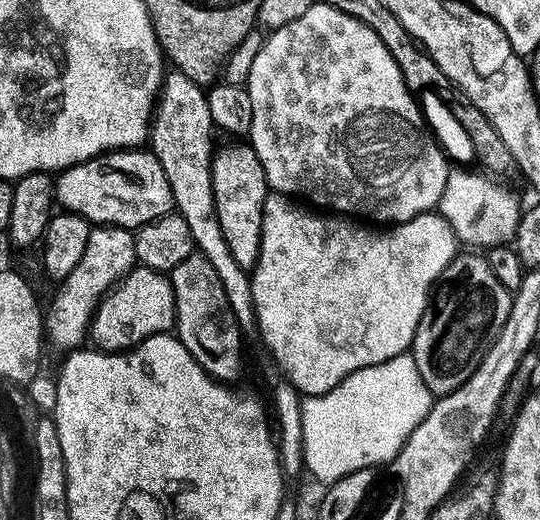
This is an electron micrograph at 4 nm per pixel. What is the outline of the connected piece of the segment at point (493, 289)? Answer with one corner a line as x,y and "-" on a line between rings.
458,253
442,269
442,273
432,285
428,303
424,306
424,312
416,326
410,348
410,353
414,357
414,365
418,365
418,373
426,389
430,389
433,396
449,395
451,391
458,389
468,380
474,360
487,348
490,340
500,332
500,327
506,321
510,313
512,297
513,292
505,289
502,281
494,277
488,260
483,254

